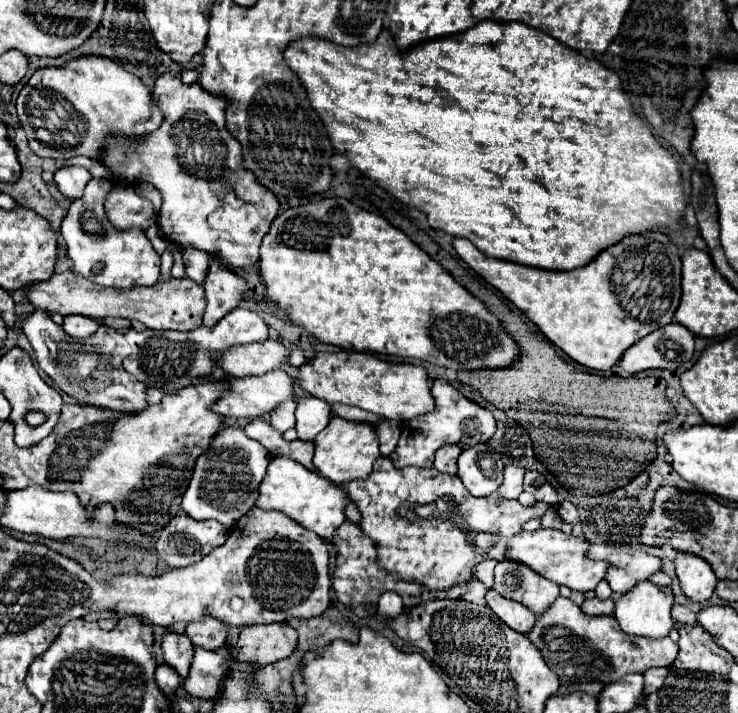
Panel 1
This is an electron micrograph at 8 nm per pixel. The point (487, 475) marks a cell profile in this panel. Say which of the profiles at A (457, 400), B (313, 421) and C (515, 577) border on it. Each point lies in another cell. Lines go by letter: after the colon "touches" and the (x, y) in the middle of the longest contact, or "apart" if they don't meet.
A: touches (475, 444)
B: apart
C: apart

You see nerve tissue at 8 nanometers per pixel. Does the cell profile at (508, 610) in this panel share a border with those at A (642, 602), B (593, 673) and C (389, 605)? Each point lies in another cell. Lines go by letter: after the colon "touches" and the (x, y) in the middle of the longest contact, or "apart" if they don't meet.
A: apart
B: touches (533, 625)
C: apart

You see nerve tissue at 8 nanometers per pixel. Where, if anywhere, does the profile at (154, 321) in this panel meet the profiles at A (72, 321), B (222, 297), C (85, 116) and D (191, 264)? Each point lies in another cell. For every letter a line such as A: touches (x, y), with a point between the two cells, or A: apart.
A: touches (83, 315)
B: touches (205, 303)
C: apart
D: touches (193, 280)

